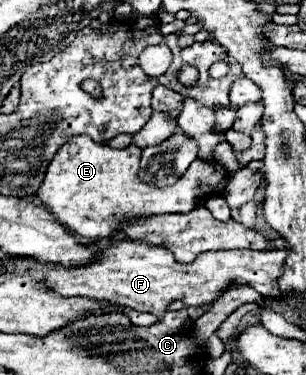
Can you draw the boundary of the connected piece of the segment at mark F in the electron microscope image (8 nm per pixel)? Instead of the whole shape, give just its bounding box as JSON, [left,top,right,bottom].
[45,240,287,318]

